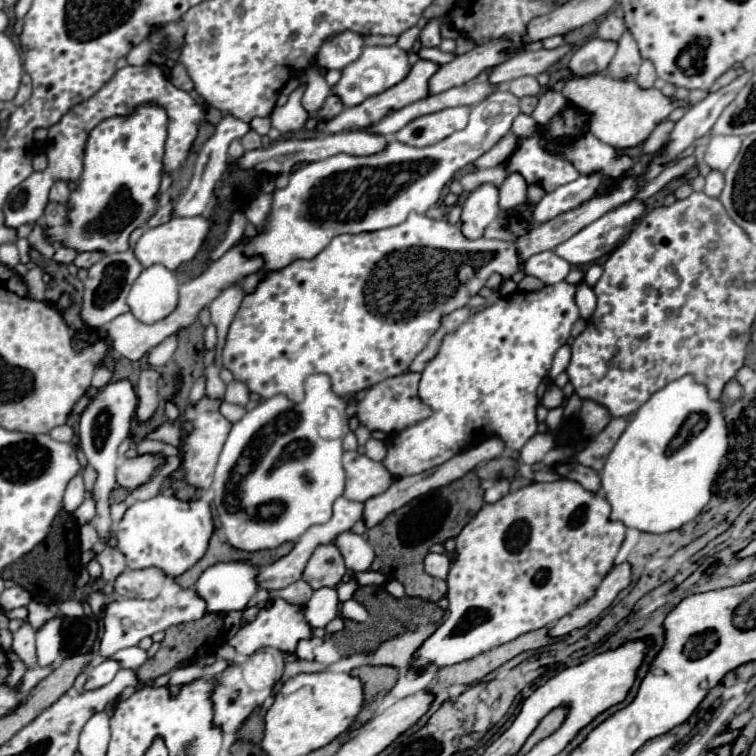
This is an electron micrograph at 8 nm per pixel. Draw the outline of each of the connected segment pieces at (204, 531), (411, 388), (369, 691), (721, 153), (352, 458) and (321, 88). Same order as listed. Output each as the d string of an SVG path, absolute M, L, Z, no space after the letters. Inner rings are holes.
M156 495L148 501L136 501L132 507L128 507L126 515L116 527L116 547L124 553L128 569L156 567L168 579L176 579L204 557L212 533L214 521L208 503L202 499L186 503L172 495Z
M402 373L398 377L390 377L380 381L378 385L370 387L364 395L364 399L356 405L348 407L348 415L356 415L362 425L366 425L370 431L380 429L386 435L392 435L396 431L402 431L408 425L414 425L430 415L430 409L416 399L416 387L420 381L420 373Z
M356 667L352 669L352 675L358 677L364 685L364 703L366 705L378 705L390 689L396 685L398 673L394 667Z
M710 135L708 149L704 153L704 161L718 171L726 171L730 163L736 159L742 147L742 137L736 135Z
M360 451L344 453L344 471L346 471L346 489L344 497L350 501L368 501L384 493L394 477L384 469L382 463L372 461Z
M314 69L306 71L306 77L308 77L308 87L306 87L304 97L302 97L302 107L312 115L312 113L316 113L322 107L322 103L330 95L330 87L324 81L322 73L318 73Z

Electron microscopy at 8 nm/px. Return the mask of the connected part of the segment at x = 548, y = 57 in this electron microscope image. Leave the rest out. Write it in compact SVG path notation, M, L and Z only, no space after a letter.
M560 45L552 51L540 49L540 51L518 53L516 57L504 61L502 65L496 65L488 73L488 83L490 85L500 85L500 83L508 83L516 77L524 77L524 75L534 75L536 77L536 75L544 73L552 63L556 63L568 49L570 49L570 45Z

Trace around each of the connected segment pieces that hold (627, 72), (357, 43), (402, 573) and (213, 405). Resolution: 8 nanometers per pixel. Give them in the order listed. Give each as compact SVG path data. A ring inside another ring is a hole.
M626 29L624 35L620 37L618 41L618 51L612 59L612 63L608 65L608 73L610 75L616 75L616 77L628 77L628 79L634 79L636 77L636 71L642 63L642 55L636 47L636 41L632 39L632 33Z
M344 31L324 41L318 49L316 65L322 69L344 69L348 63L356 61L364 47L364 37L352 31Z
M474 471L464 475L462 479L440 487L436 491L430 491L428 495L404 505L402 509L394 511L388 521L382 521L374 529L368 531L370 543L376 551L374 569L386 571L388 577L398 579L406 587L408 597L422 597L426 601L438 601L446 595L446 583L444 579L426 575L422 561L434 543L444 543L448 537L456 537L464 523L476 515L476 511L482 507L482 489L480 481Z
M204 395L198 403L188 405L184 411L184 419L192 423L192 431L182 437L182 469L184 469L184 481L196 489L210 489L214 479L214 469L218 463L218 455L224 447L224 441L228 437L228 431L232 429L232 423L220 413L222 399L212 399Z

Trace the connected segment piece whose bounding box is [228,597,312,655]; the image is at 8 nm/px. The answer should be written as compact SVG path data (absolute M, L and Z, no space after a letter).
M276 597L274 599L274 605L270 609L262 609L260 615L252 623L244 625L242 629L238 629L238 633L234 635L234 639L228 641L228 645L232 645L240 655L252 655L252 653L256 653L262 647L274 647L274 649L280 649L280 651L294 653L296 643L300 639L312 637L312 631L310 629L312 627L306 623L304 613L302 613L302 607L290 605L284 599Z

